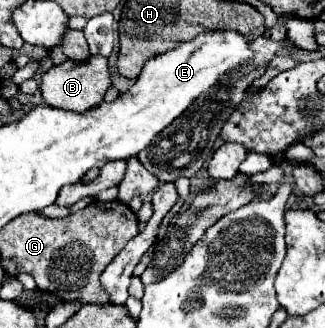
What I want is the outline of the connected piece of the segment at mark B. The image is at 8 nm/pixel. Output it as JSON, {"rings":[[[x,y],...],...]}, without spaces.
{"rings":[[[92,56],[86,62],[64,62],[56,64],[50,70],[46,70],[40,78],[40,92],[42,98],[48,106],[62,108],[62,110],[74,110],[74,112],[84,112],[92,106],[98,106],[110,88],[110,72],[108,72],[108,62],[106,58]]]}

